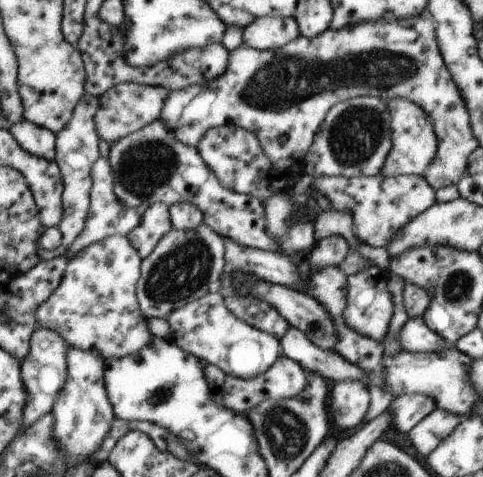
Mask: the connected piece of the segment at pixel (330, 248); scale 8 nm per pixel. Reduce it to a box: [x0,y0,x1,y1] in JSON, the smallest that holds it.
[310,236,350,270]

